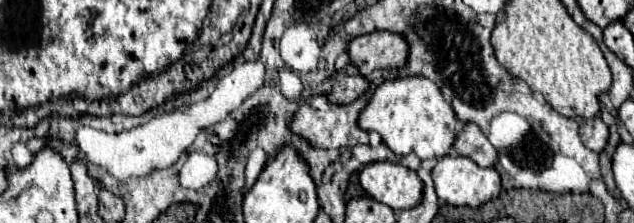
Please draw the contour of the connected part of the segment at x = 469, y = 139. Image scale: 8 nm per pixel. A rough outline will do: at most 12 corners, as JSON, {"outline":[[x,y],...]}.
{"outline":[[469,123],[455,151],[479,167],[497,163],[497,149]]}

